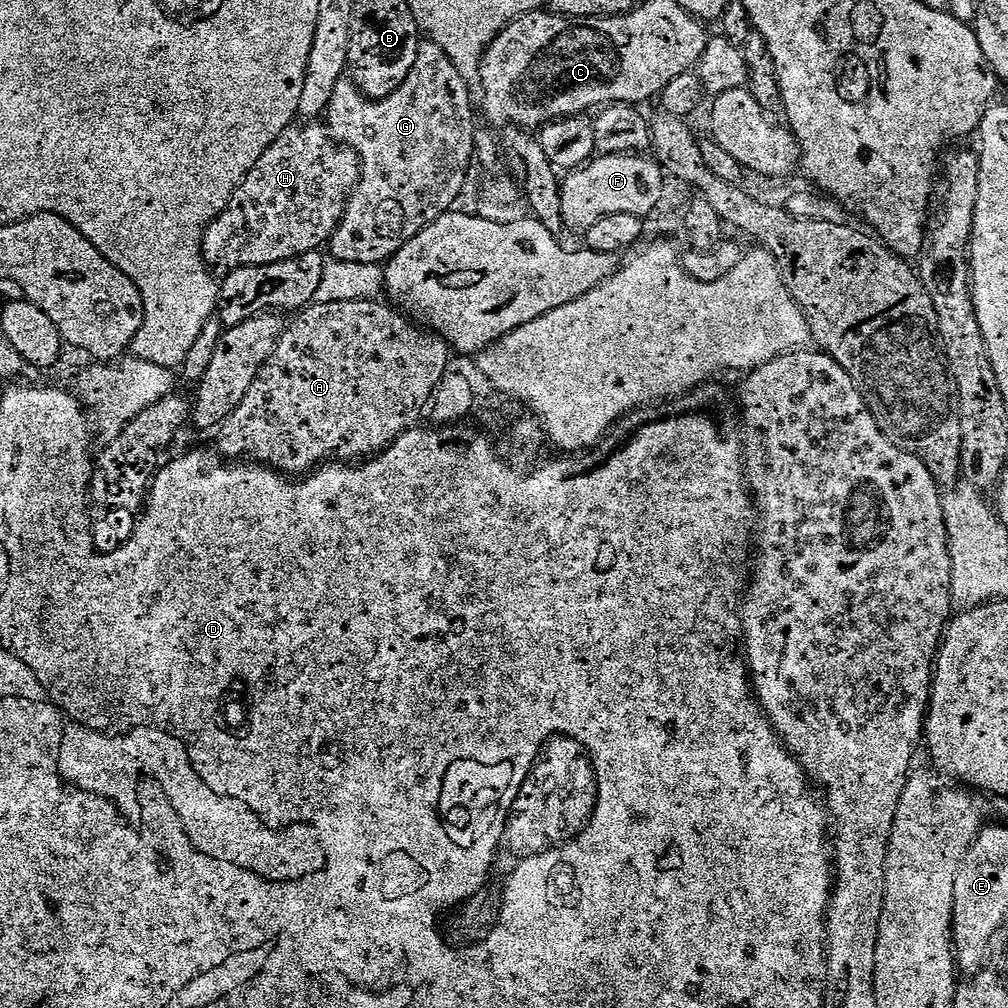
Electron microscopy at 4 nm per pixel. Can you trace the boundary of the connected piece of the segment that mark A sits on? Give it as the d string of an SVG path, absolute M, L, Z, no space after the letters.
M379 299L359 300L358 302L326 302L325 304L311 303L307 308L295 313L287 321L284 333L280 335L278 346L274 346L274 354L258 370L258 378L254 378L246 398L242 398L242 406L226 418L226 422L220 425L216 444L219 455L224 458L243 458L248 462L255 462L277 472L283 472L292 478L300 478L305 474L321 467L325 462L363 462L373 456L379 456L386 451L398 437L408 429L417 427L420 420L426 416L426 409L431 405L432 395L436 393L436 387L442 382L442 378L450 370L448 355L450 349L441 336L435 332L413 322L403 311L397 310L391 303L380 304Z

